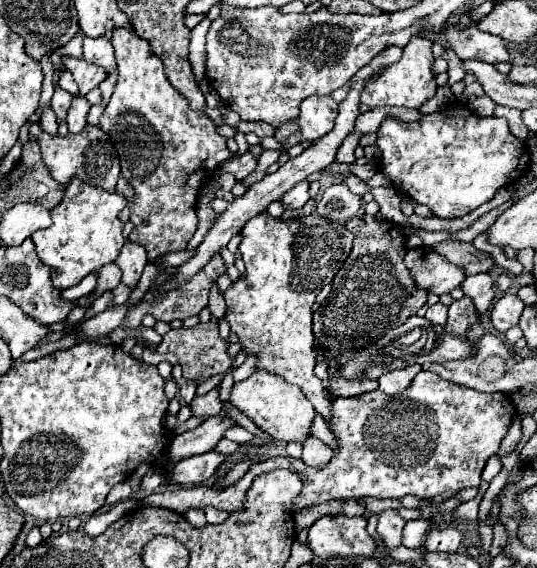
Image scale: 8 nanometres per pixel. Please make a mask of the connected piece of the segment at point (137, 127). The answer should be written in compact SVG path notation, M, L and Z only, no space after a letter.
M117 28L111 44L115 48L119 76L111 102L99 120L99 128L111 136L121 158L121 176L135 188L135 202L131 206L131 222L135 228L129 234L129 240L141 244L151 262L157 256L185 250L197 230L197 188L215 174L223 160L233 154L225 146L227 138L217 134L215 122L207 114L191 110L189 100L167 80L163 62L155 56L155 52L151 52L151 44L147 44L147 40L139 38L131 28Z

